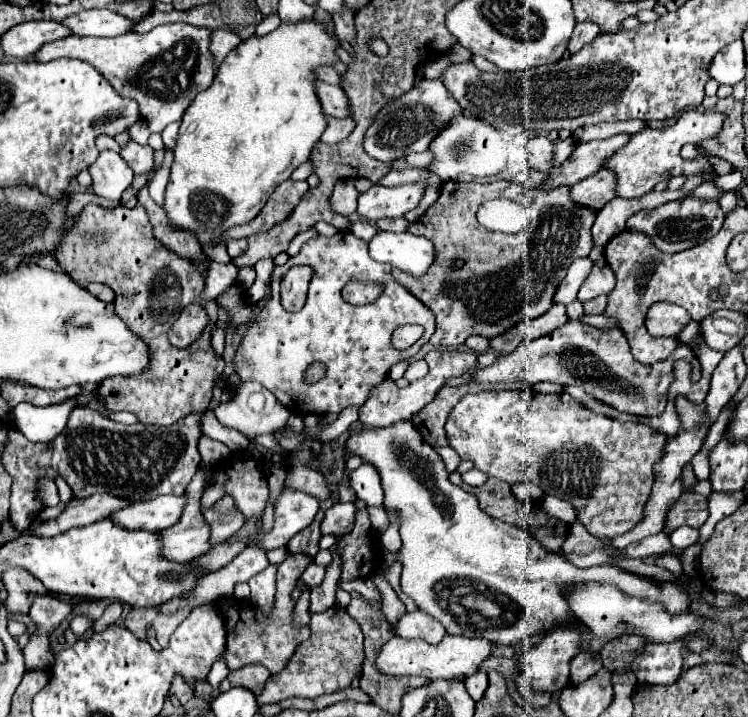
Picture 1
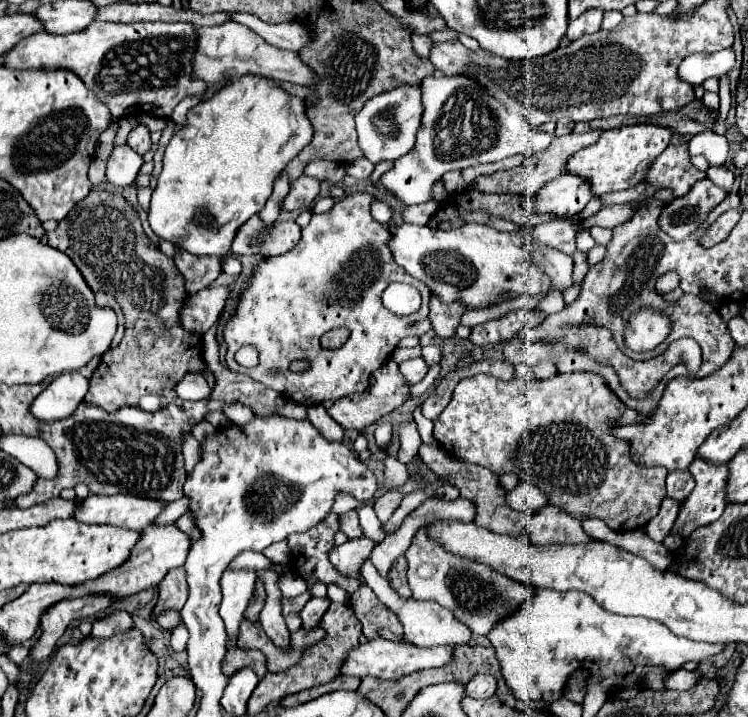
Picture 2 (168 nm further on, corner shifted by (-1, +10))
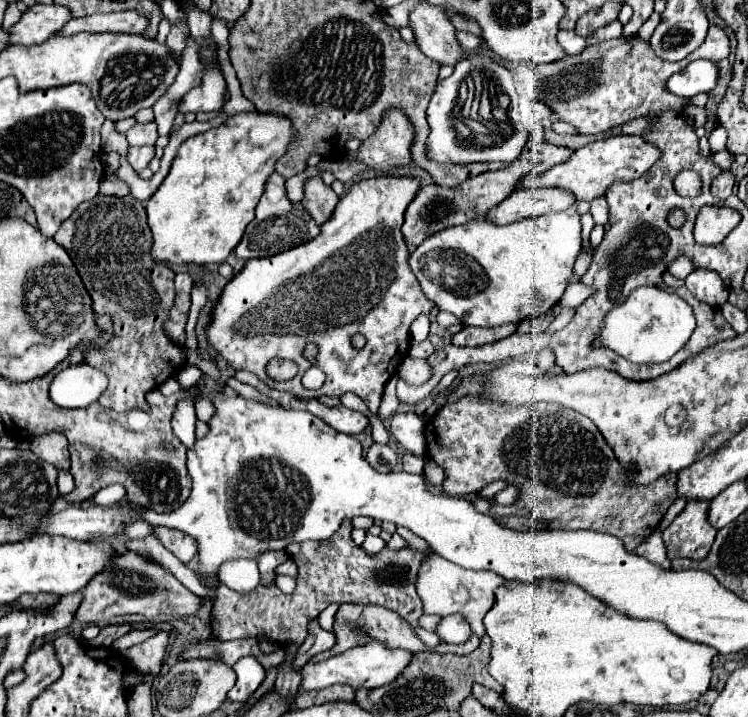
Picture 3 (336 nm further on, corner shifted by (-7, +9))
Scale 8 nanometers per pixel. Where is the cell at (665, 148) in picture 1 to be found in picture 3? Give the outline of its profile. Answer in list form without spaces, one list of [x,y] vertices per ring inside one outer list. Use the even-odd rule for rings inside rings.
[[[611,136],[607,140],[597,140],[591,144],[585,144],[583,148],[575,150],[567,162],[561,162],[559,166],[553,166],[551,170],[537,174],[537,176],[525,176],[517,188],[563,188],[571,194],[575,194],[577,200],[593,200],[599,194],[605,194],[607,188],[617,182],[629,182],[639,178],[643,172],[647,172],[657,160],[661,152],[657,146],[643,142],[641,136]]]

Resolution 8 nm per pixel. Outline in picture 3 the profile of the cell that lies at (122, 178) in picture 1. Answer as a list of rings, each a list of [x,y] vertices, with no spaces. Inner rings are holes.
[[[141,146],[141,148],[129,148],[129,164],[139,172],[143,168],[147,168],[147,164],[151,162],[151,158],[155,156],[155,146]]]

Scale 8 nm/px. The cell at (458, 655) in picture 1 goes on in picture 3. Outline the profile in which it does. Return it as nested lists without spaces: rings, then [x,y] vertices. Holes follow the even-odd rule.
[[[369,642],[365,646],[357,646],[357,648],[351,648],[339,656],[333,656],[329,660],[323,660],[319,664],[307,664],[303,666],[301,670],[301,690],[323,690],[327,686],[333,686],[333,684],[347,684],[351,688],[367,688],[367,690],[373,690],[373,688],[379,688],[379,686],[385,686],[389,682],[393,682],[401,672],[403,668],[409,664],[411,660],[411,652],[407,650],[391,650],[379,642]]]

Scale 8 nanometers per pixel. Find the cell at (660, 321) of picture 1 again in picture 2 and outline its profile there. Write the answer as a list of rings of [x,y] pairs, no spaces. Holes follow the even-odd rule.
[[[665,273],[657,279],[657,293],[659,295],[667,295],[671,291],[675,291],[679,287],[679,277],[677,273]]]

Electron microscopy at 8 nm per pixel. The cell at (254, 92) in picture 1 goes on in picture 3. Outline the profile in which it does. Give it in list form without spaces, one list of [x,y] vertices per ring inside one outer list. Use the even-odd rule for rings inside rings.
[[[241,112],[231,116],[225,124],[211,128],[185,140],[173,166],[157,188],[157,192],[147,202],[149,228],[153,228],[151,256],[159,264],[223,264],[229,252],[241,242],[247,224],[255,218],[255,206],[263,194],[265,180],[271,176],[275,162],[285,154],[291,144],[291,122],[283,116],[261,114],[261,112]]]

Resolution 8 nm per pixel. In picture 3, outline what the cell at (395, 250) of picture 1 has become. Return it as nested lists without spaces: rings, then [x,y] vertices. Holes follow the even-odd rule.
[[[577,208],[551,212],[539,218],[525,218],[509,226],[495,226],[489,222],[467,222],[429,236],[411,256],[409,266],[417,276],[425,296],[437,304],[439,310],[455,314],[465,326],[495,328],[503,324],[517,324],[525,318],[537,318],[551,310],[563,296],[573,264],[581,252],[581,220]]]

